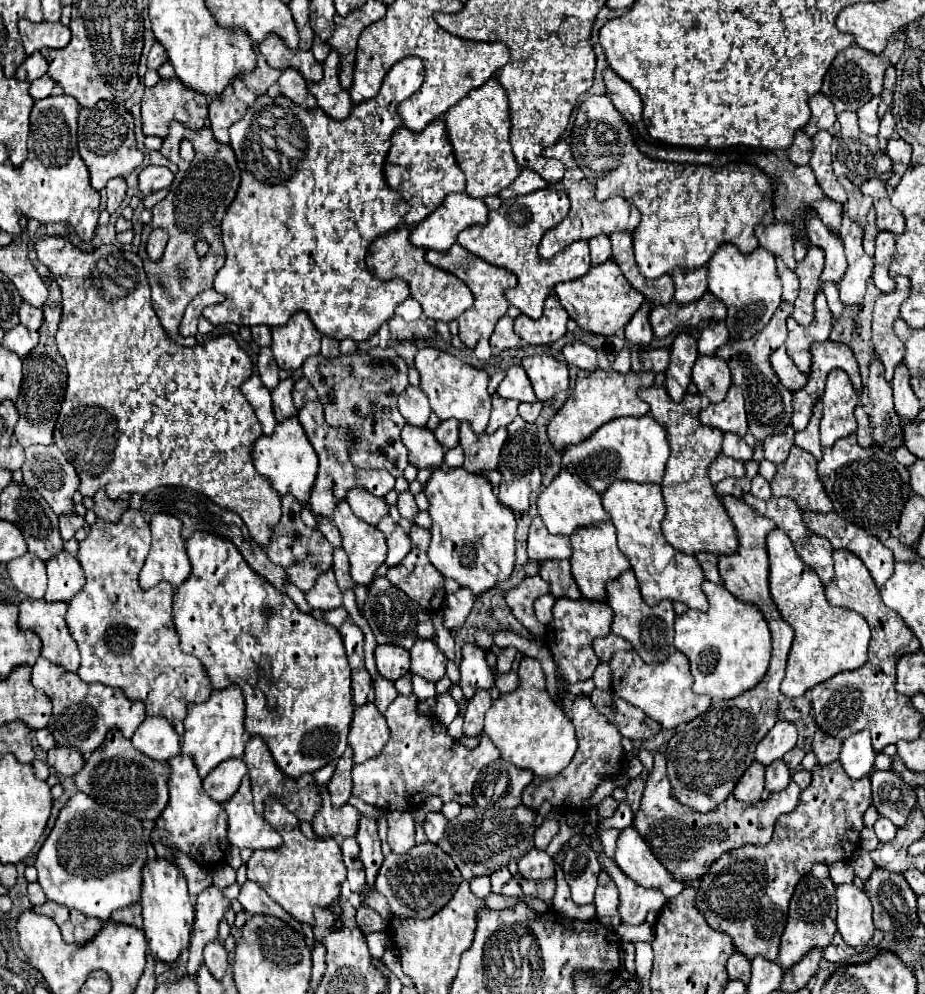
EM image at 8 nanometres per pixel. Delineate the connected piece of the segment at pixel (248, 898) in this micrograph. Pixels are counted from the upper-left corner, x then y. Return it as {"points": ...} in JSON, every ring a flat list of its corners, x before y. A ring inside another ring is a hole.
{"points":[[247,880,241,886,241,894,237,898,241,902,241,906,251,912,251,914,269,914,275,918,281,918,285,922,289,922,289,926,293,926,297,932,301,932,301,924,295,922,279,904,275,904,263,890,261,886,255,886,251,880]]}

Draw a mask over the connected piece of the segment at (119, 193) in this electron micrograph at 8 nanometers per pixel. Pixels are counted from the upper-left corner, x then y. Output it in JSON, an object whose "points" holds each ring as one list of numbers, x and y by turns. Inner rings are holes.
{"points":[[113,178,105,190,107,190,107,212,113,214,125,200,125,192,127,192,125,178]]}

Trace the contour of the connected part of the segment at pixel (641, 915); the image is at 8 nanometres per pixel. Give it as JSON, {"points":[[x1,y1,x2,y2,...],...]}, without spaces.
{"points":[[591,840,591,848,595,852,599,852,599,864,601,868,605,868,609,872,609,876,615,880,617,888,619,888,619,914,621,914,621,922,625,924,633,924,639,926,645,922,645,916,649,910,661,910,665,904,665,896,657,890,647,890,637,886,635,882,631,882,631,878,627,878,617,864,613,864,613,860,609,860,599,844,599,840]]}

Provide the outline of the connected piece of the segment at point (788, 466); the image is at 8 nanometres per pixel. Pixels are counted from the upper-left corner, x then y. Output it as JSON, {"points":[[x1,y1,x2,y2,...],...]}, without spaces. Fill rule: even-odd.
{"points":[[793,446,787,462,777,466,777,474,771,480,773,496,787,496,797,502,801,510,829,514,831,500,817,476,817,460,809,452]]}

